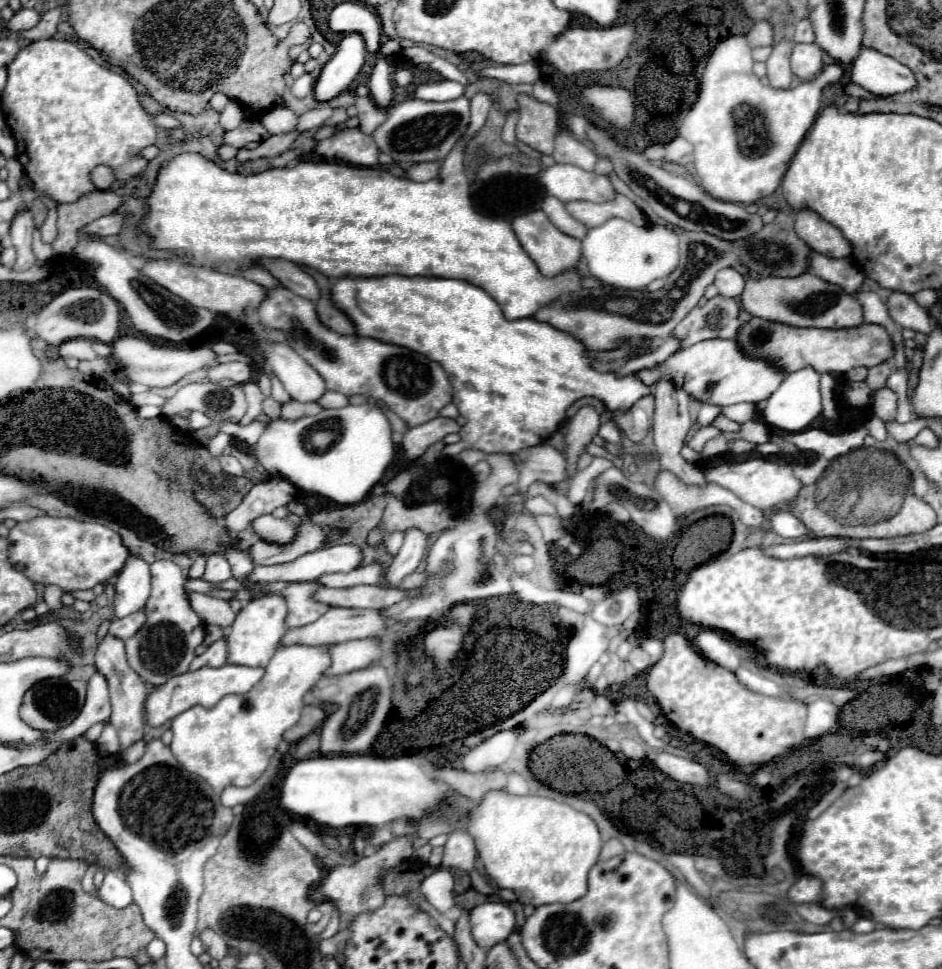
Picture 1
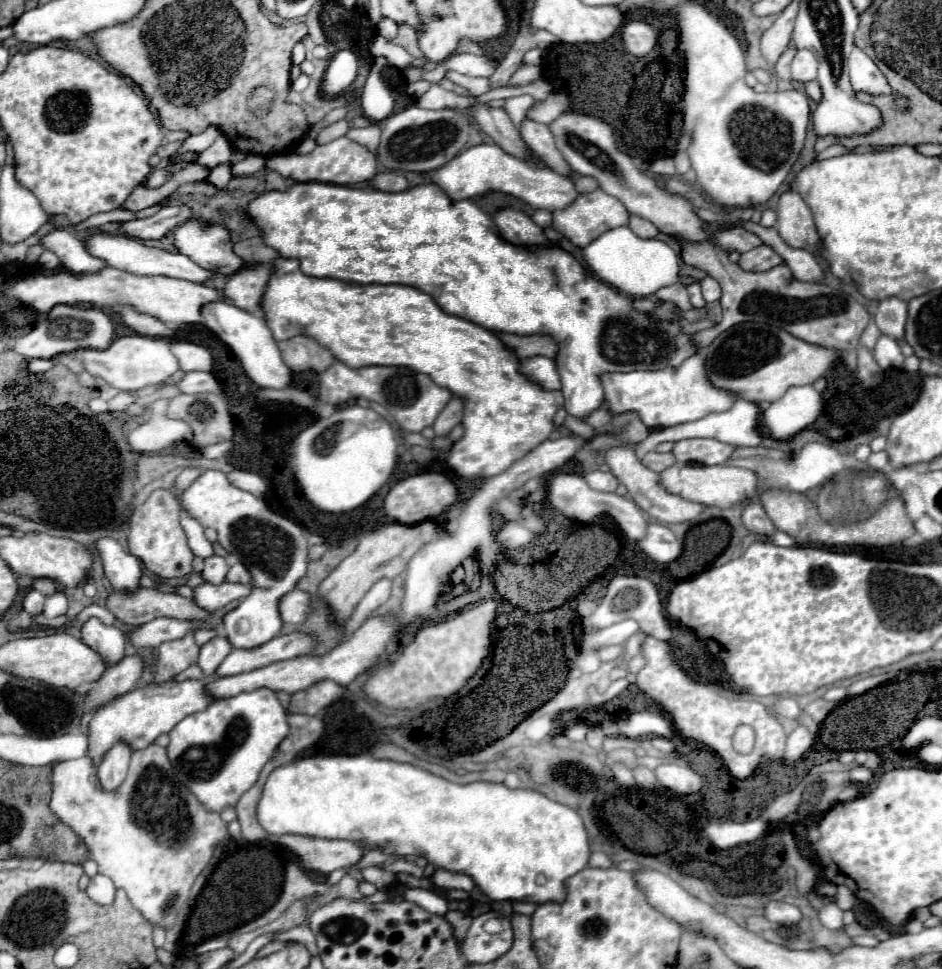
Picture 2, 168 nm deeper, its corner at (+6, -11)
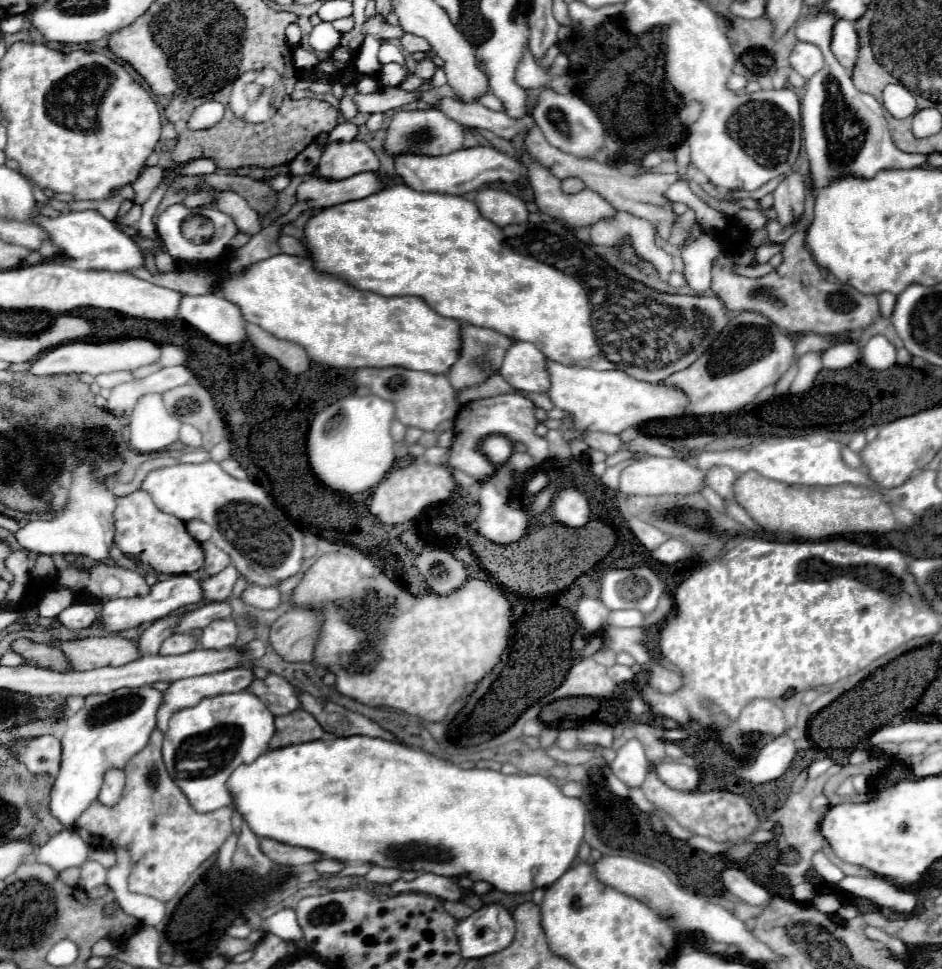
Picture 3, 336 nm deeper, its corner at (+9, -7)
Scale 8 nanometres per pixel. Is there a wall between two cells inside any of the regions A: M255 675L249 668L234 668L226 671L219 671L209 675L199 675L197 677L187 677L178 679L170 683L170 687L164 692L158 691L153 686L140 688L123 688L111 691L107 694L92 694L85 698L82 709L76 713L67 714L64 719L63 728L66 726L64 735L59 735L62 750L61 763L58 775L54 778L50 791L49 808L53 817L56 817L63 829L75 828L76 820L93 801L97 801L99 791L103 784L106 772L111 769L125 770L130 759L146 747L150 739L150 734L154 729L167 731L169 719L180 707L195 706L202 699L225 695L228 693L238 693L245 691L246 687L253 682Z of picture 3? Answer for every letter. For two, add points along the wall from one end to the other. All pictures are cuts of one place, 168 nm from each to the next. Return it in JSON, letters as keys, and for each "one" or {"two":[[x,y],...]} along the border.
{"A":{"two":[[163,692],[161,705],[156,712],[157,727]]}}

